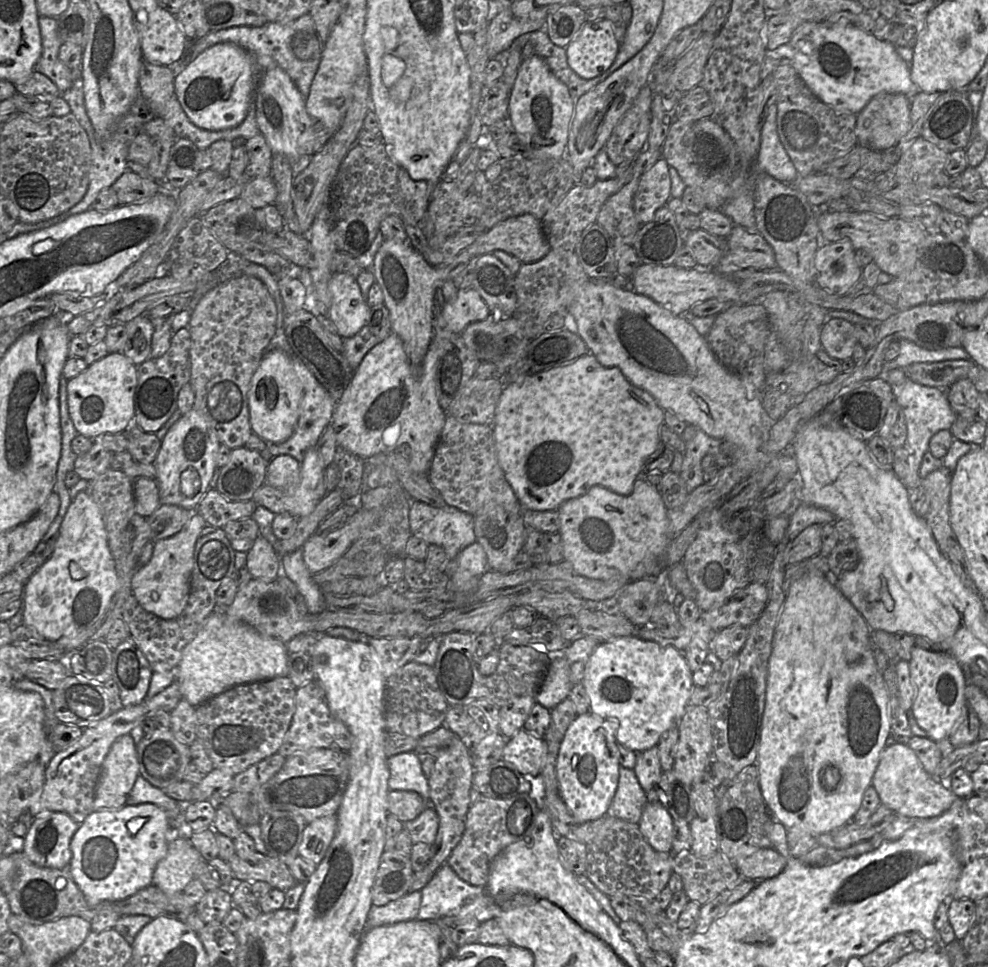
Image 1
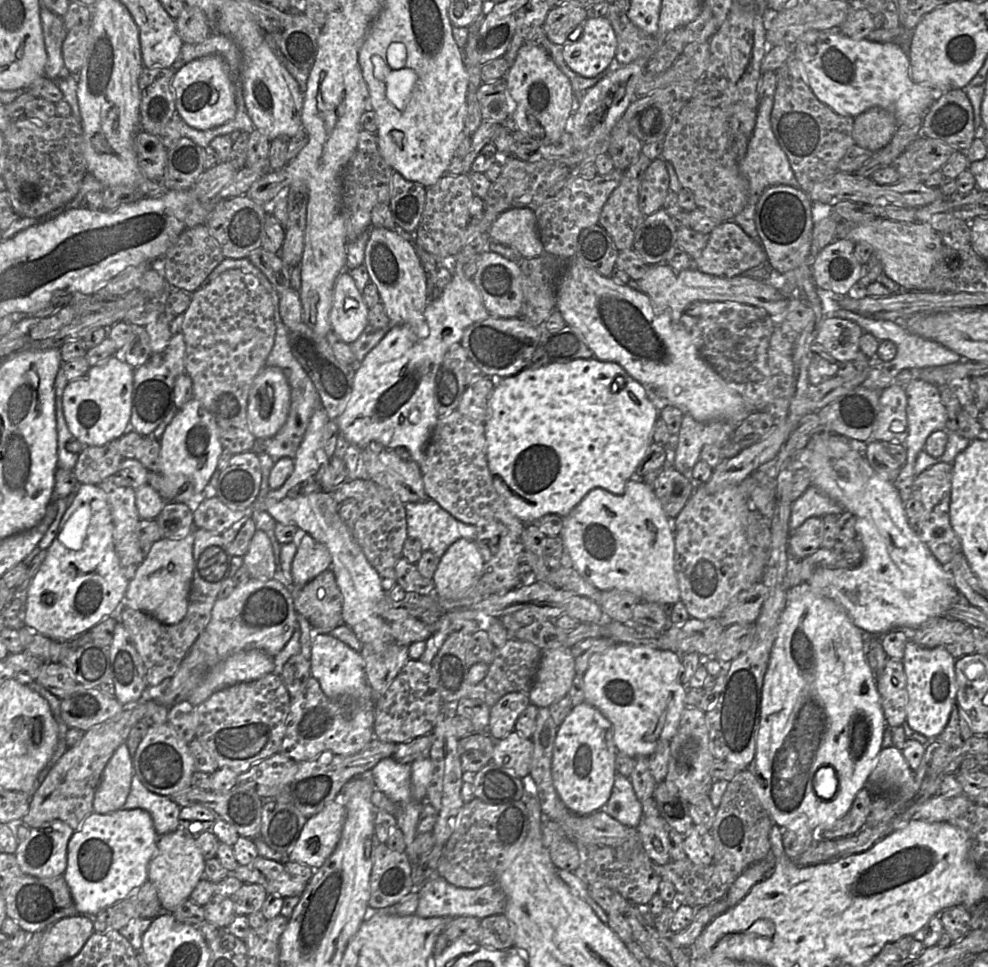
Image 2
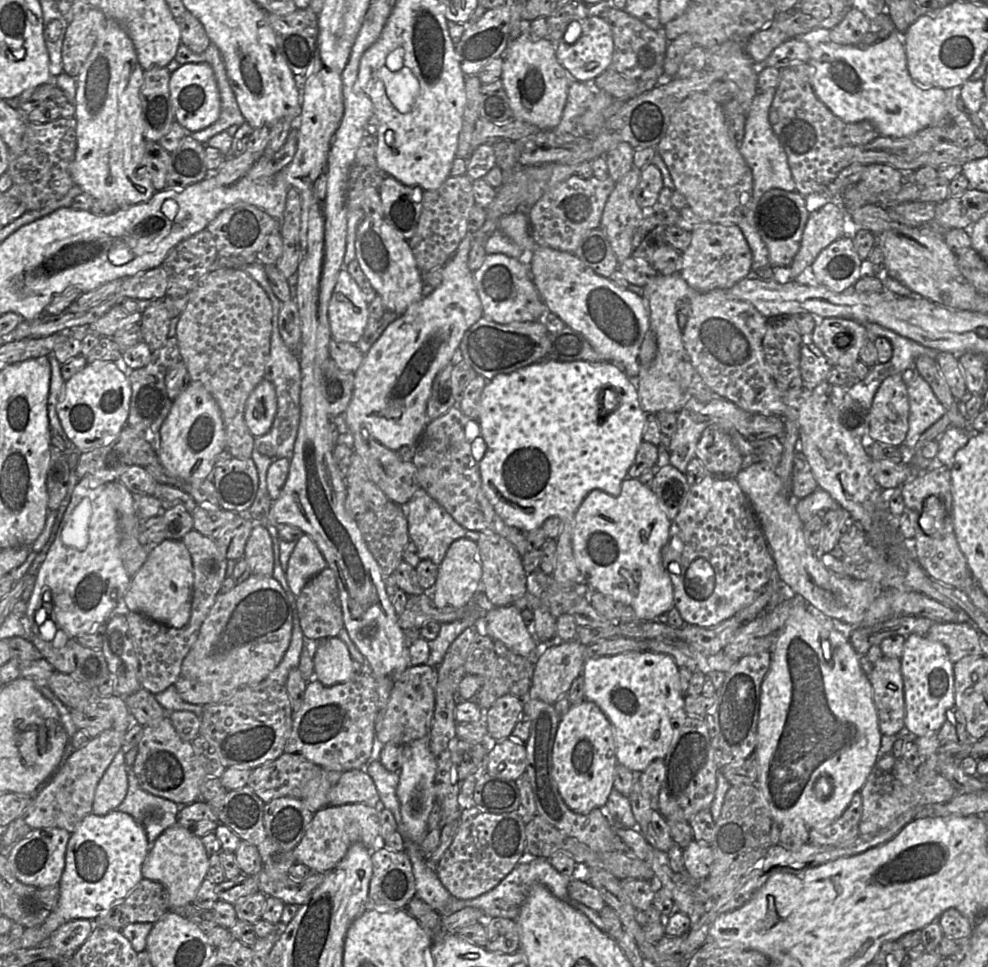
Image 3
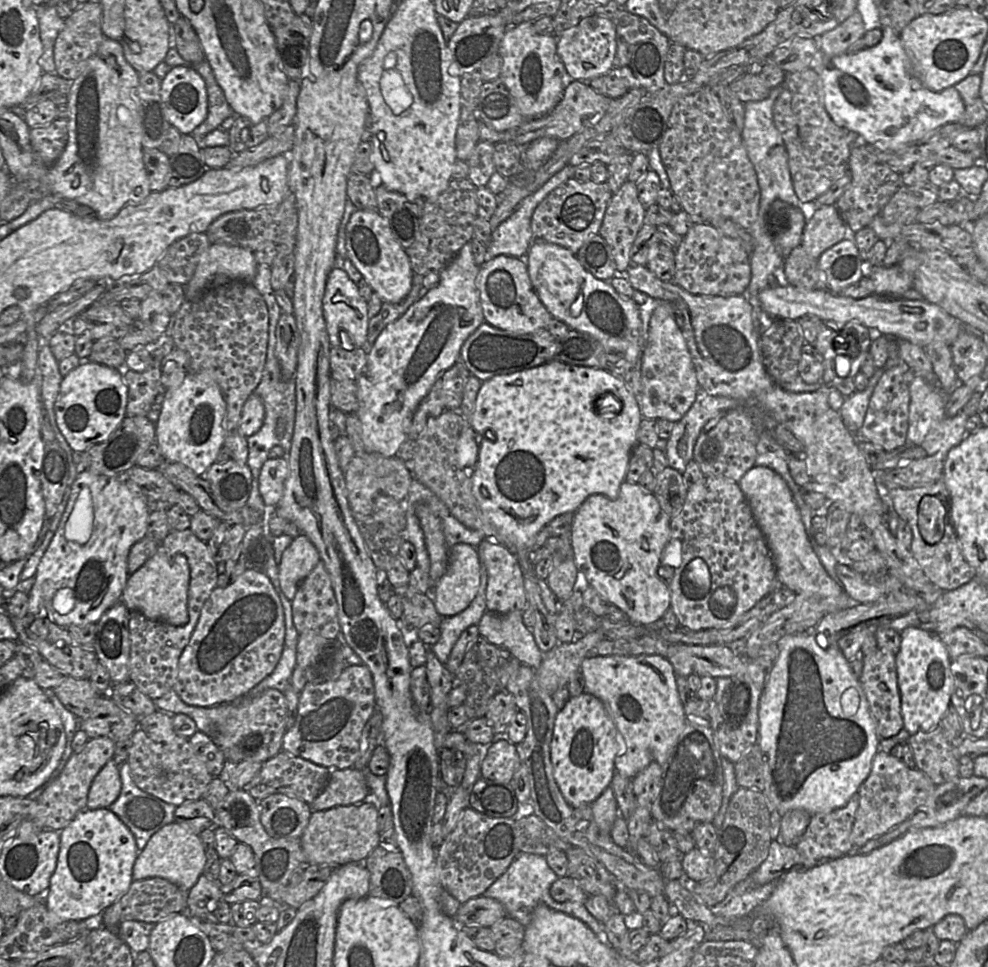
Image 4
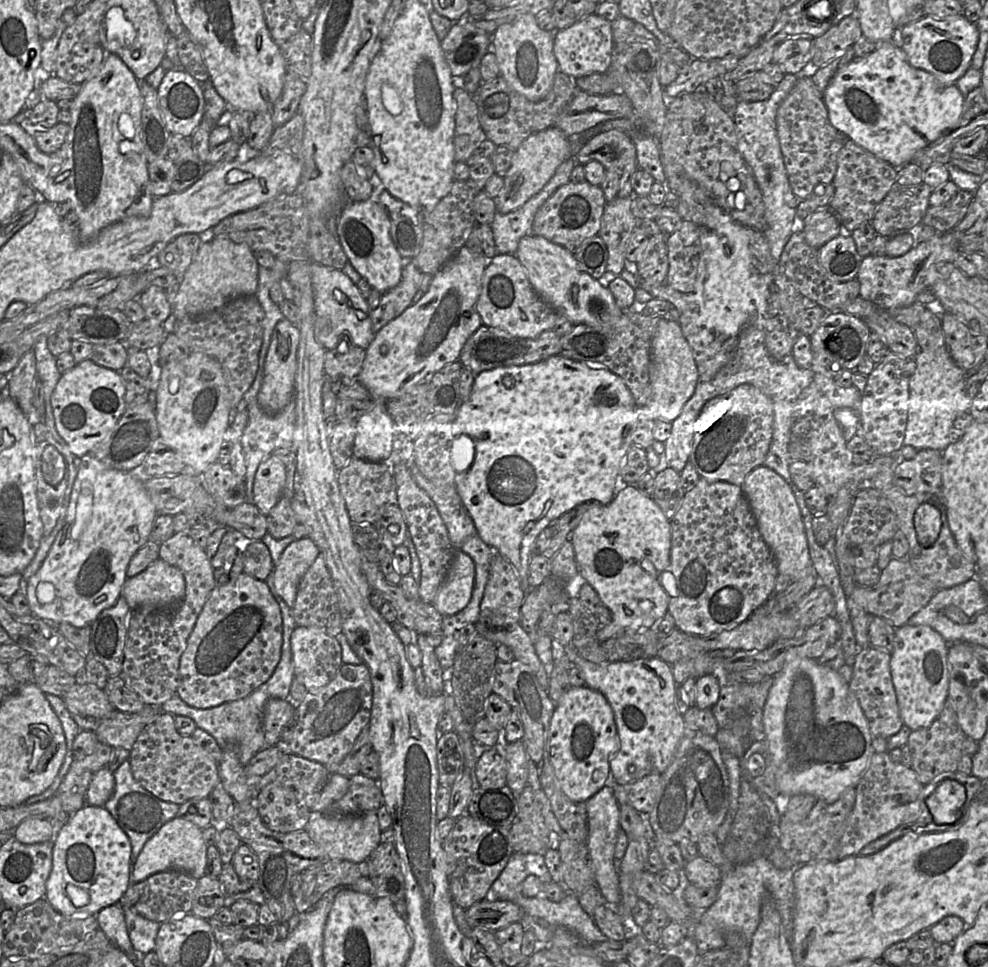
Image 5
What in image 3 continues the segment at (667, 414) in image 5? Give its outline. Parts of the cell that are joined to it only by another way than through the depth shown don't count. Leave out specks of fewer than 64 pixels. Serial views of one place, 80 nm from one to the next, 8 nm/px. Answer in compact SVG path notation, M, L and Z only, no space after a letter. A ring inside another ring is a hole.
M679 273L672 275L657 274L643 288L643 299L648 301L648 313L651 329L655 335L657 352L654 360L641 371L635 381L641 409L647 415L656 415L660 411L679 413L689 398L680 385L678 363L686 357L683 344L683 331L678 326L678 303L700 293L691 288Z

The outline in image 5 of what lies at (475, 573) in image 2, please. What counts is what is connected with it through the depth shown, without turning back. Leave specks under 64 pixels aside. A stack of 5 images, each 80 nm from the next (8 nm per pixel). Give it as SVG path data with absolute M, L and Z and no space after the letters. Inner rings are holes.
M457 549L433 602L434 607L443 616L457 614L470 602L474 584L475 563L468 554Z

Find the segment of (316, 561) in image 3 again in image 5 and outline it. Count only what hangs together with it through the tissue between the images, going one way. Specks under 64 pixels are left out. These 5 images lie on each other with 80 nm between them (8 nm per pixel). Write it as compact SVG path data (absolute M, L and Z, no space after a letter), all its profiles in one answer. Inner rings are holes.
M304 537L291 542L274 566L275 590L291 609L296 600L300 581L319 554L319 548L313 540Z

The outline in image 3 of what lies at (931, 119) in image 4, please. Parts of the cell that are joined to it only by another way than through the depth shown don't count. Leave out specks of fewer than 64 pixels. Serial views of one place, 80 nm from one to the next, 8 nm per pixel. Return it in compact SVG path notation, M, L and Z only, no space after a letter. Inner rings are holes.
M894 30L884 40L868 47L839 45L828 41L811 48L808 65L811 68L811 80L817 98L845 123L862 120L872 122L880 136L906 137L936 124L945 115L946 92L942 88L922 89L922 84L911 78L902 35L903 33Z

